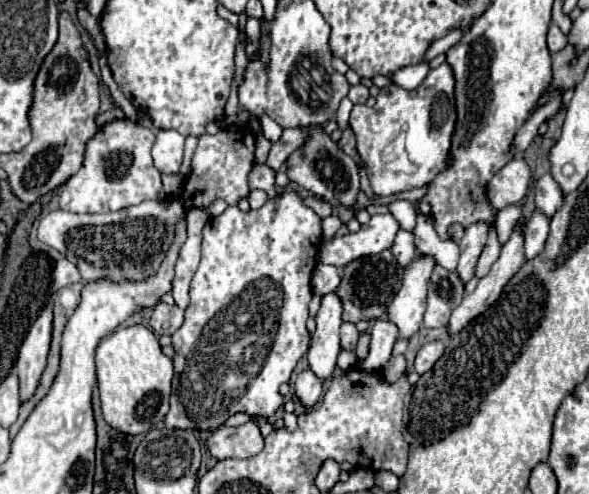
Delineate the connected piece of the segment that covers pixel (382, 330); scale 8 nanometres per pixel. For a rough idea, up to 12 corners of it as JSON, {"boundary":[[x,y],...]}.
{"boundary":[[378,318],[370,330],[370,354],[360,368],[380,370],[392,356],[398,328]]}

